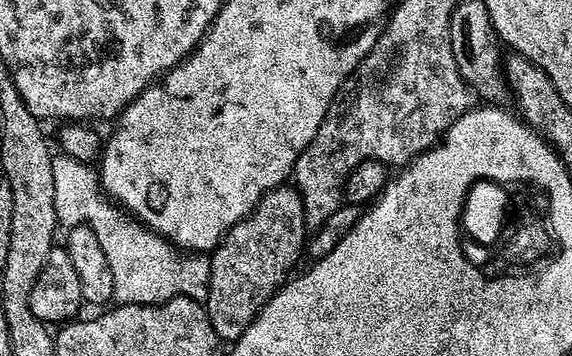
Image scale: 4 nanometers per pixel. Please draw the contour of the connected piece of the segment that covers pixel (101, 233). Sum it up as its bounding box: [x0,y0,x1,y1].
[52,153,210,306]

